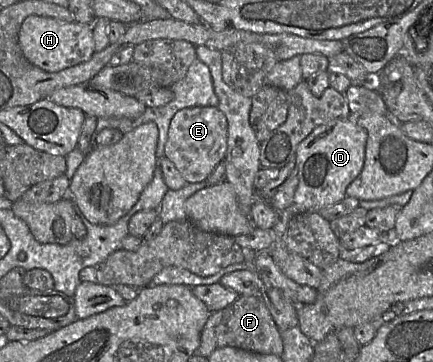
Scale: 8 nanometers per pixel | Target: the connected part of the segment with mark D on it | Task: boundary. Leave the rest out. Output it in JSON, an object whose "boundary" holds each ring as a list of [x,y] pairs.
{"boundary":[[[355,118],[336,119],[326,124],[316,127],[309,136],[307,136],[298,146],[295,154],[296,163],[298,166],[298,186],[294,194],[293,204],[298,212],[317,212],[324,207],[332,206],[346,197],[346,189],[348,185],[361,173],[365,161],[365,149],[367,142],[367,132],[360,127]]]}

